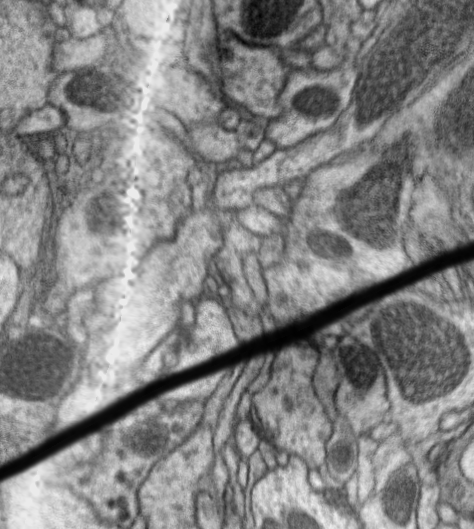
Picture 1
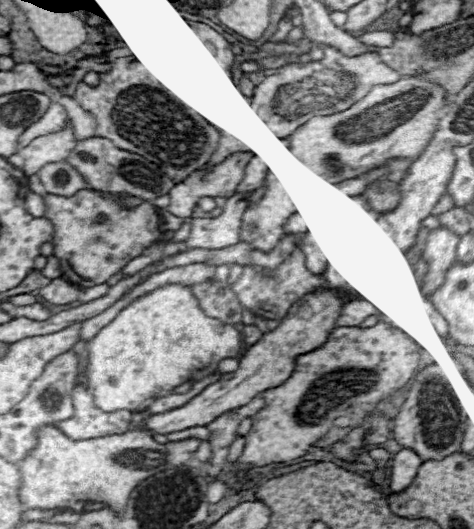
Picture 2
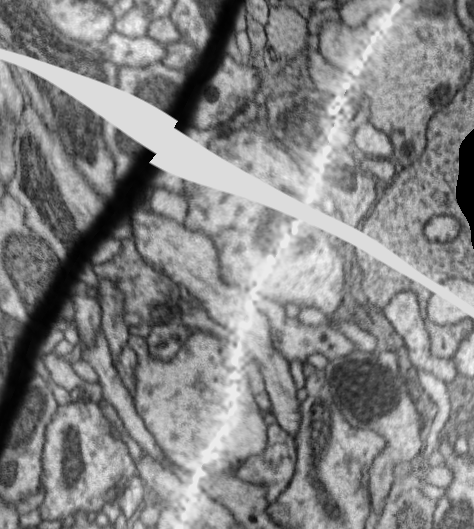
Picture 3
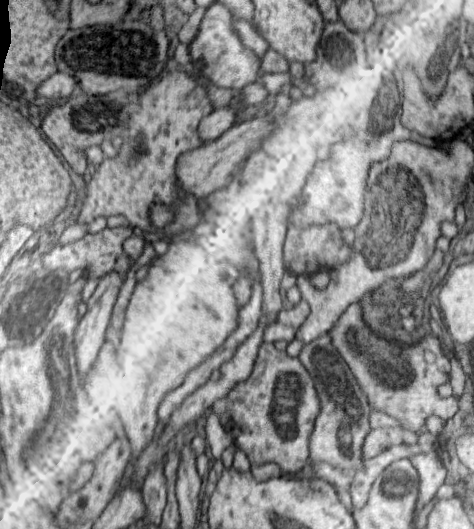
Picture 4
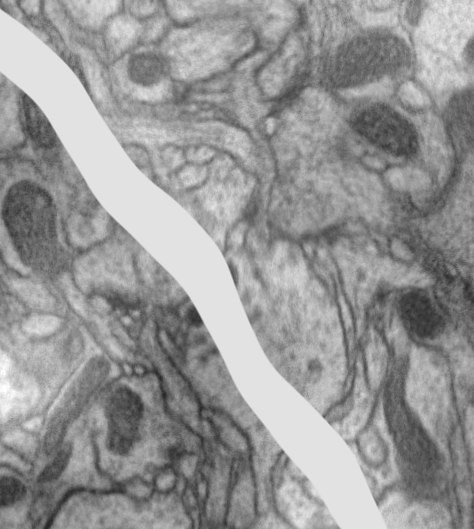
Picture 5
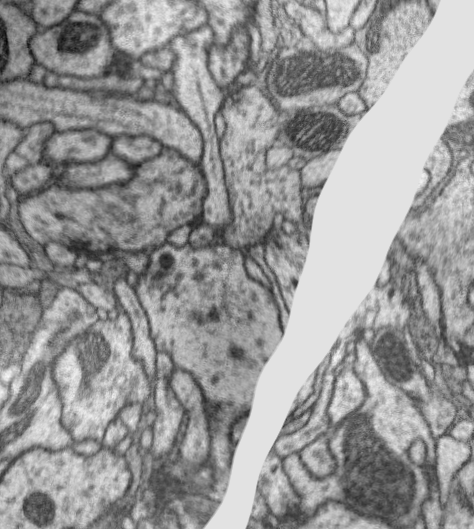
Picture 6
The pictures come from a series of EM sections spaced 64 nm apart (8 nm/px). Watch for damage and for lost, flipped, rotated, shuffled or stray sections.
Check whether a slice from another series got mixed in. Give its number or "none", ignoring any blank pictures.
none

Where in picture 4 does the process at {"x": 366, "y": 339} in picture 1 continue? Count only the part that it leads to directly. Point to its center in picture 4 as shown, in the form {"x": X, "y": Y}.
{"x": 400, "y": 380}

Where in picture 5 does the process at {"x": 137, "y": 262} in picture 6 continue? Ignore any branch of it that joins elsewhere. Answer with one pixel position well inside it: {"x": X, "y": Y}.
{"x": 171, "y": 321}

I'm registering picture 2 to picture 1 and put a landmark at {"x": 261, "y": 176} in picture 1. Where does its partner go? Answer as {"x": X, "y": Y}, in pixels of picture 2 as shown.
{"x": 414, "y": 208}

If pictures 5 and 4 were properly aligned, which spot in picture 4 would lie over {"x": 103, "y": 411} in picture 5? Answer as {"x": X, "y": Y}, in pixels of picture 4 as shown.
{"x": 311, "y": 399}

